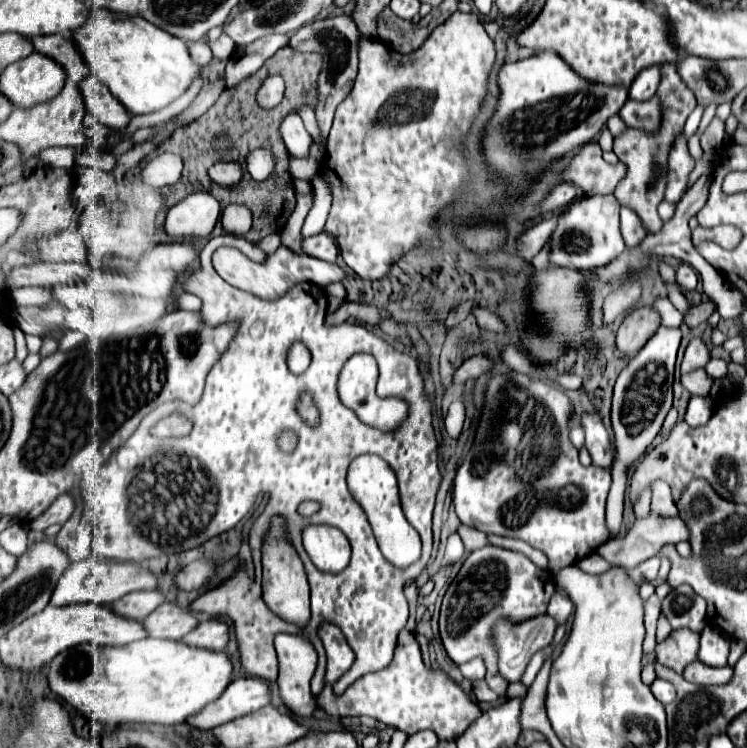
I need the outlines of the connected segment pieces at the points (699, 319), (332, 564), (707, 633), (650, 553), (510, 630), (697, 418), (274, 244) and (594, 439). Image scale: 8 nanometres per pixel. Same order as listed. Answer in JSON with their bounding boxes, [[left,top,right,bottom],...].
[[685,301,717,327],[303,525,351,573],[699,625,731,667],[597,513,689,569],[495,615,557,681],[685,397,713,427],[257,233,281,253],[581,413,613,469]]

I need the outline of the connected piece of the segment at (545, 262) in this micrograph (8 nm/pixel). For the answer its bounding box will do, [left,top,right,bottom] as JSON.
[531,243,549,271]

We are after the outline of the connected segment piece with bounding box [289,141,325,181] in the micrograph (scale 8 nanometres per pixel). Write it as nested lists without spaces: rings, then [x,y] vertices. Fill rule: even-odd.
[[[313,141],[307,157],[289,155],[289,175],[291,175],[293,179],[313,181],[315,171],[317,171],[317,167],[319,167],[319,163],[321,163],[321,157],[323,157],[323,147],[325,147],[323,143]]]

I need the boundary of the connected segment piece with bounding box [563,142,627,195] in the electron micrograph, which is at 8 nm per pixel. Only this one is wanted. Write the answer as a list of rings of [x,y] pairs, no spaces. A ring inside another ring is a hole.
[[[593,142],[583,145],[579,153],[575,153],[563,177],[565,181],[573,181],[575,185],[579,185],[585,195],[603,195],[613,193],[625,173],[627,167],[621,161],[617,165],[605,163],[601,147]]]

